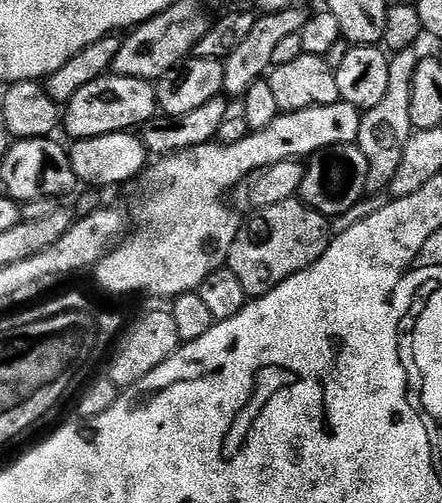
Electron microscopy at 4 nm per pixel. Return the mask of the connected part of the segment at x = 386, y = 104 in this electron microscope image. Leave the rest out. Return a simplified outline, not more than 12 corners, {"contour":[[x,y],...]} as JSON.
{"contour":[[416,49],[390,57],[387,96],[364,111],[355,145],[370,191],[384,191],[403,160]]}

